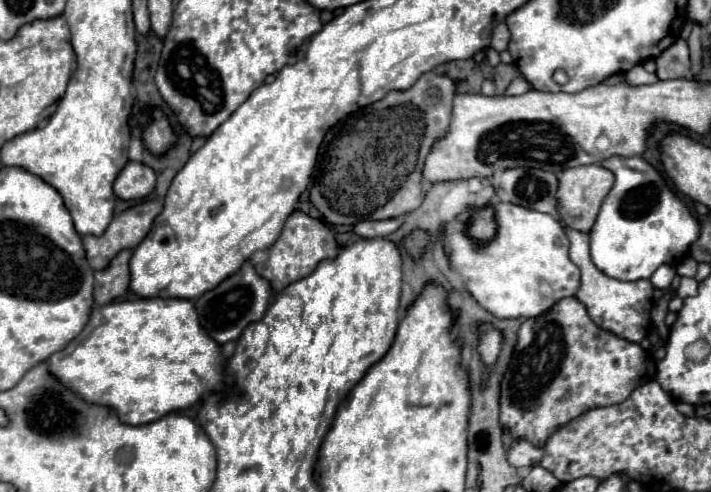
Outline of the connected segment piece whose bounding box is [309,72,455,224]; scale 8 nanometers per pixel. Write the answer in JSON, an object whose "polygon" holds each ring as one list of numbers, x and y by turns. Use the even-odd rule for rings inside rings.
{"polygon":[[435,72,423,74,409,90,391,90,383,100,365,106,347,118,345,134,331,150,327,168,319,170,317,182,311,186,309,200,329,224,357,224,363,220,385,220,413,212,425,198,423,164,437,138,445,136,451,122,451,104,455,86,447,76]]}

